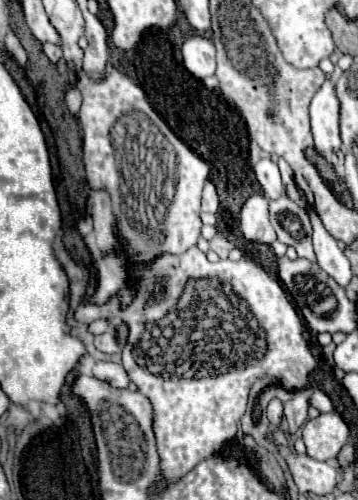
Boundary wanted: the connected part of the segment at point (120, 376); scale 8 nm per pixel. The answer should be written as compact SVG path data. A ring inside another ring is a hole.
M98 361L98 363L94 363L92 373L94 373L96 379L106 381L106 383L110 383L112 387L128 387L128 383L130 383L130 381L128 381L128 375L126 375L126 371L124 371L124 367L118 365L118 363Z

